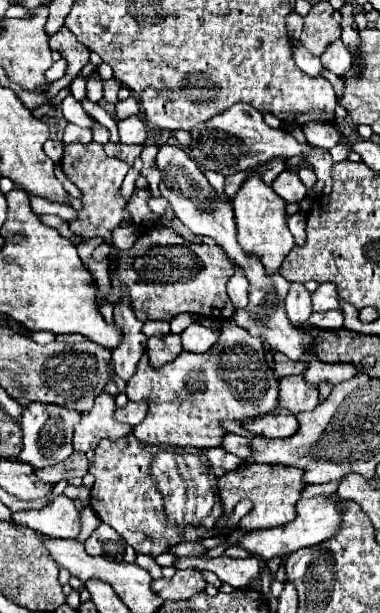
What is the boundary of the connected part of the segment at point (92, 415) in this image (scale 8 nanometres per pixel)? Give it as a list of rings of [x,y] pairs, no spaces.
[[[102,392],[102,396],[96,398],[94,408],[86,414],[82,414],[82,420],[76,424],[74,430],[74,450],[86,452],[90,448],[96,448],[102,438],[122,438],[130,434],[130,426],[122,426],[120,422],[116,424],[112,414],[116,406],[112,396]]]

